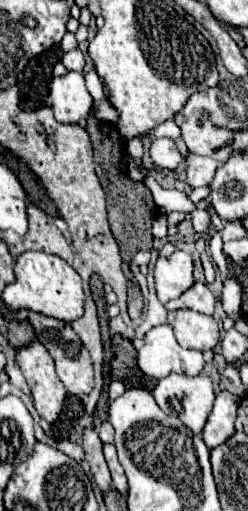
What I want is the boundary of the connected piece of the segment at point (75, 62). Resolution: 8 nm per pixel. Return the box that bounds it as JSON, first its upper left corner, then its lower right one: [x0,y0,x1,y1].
[62,48,84,72]

